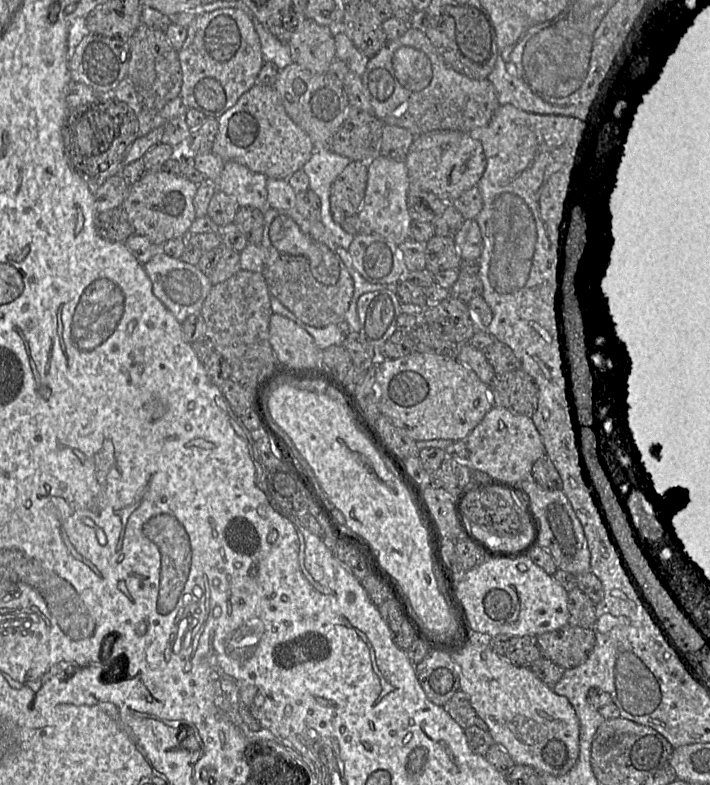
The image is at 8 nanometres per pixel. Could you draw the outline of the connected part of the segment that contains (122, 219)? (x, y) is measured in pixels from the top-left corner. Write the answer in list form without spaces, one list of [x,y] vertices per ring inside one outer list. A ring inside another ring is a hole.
[[[123,207],[97,212],[95,230],[101,238],[110,242],[125,242],[134,234],[134,228]]]

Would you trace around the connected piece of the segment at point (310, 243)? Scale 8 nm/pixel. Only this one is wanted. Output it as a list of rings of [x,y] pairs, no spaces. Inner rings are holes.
[[[295,208],[264,210],[264,231],[261,241],[263,252],[262,274],[270,296],[292,312],[303,323],[315,328],[337,325],[345,321],[345,315],[354,294],[354,282],[337,253],[337,245],[322,221],[309,221]]]

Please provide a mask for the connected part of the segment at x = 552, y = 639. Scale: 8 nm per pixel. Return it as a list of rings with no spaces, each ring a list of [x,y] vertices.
[[[567,625],[558,630],[536,636],[537,644],[546,658],[565,670],[583,664],[595,646],[592,628]]]

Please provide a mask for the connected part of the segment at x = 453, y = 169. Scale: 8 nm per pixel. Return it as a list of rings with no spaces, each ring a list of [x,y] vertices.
[[[433,131],[417,135],[407,153],[405,164],[407,167],[410,186],[433,193],[446,203],[452,203],[465,191],[477,184],[486,168],[486,157],[482,144],[472,138],[469,132],[462,131]]]

